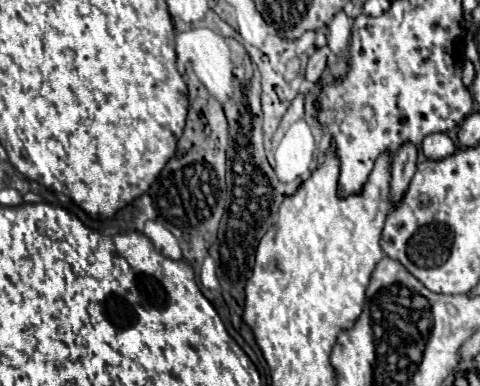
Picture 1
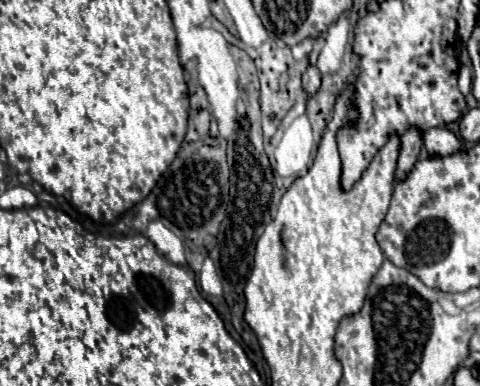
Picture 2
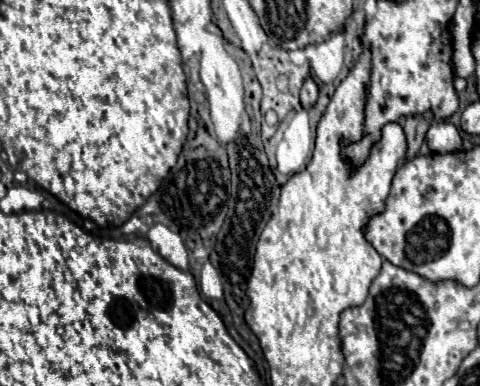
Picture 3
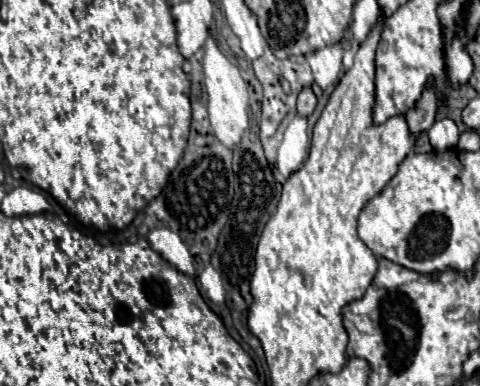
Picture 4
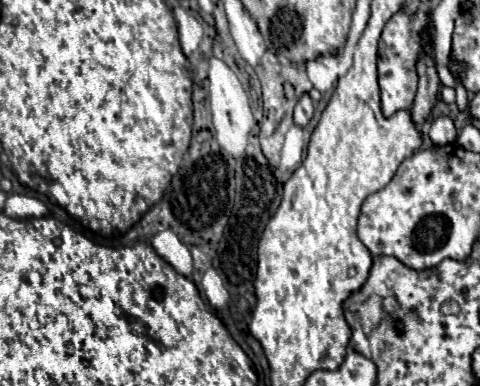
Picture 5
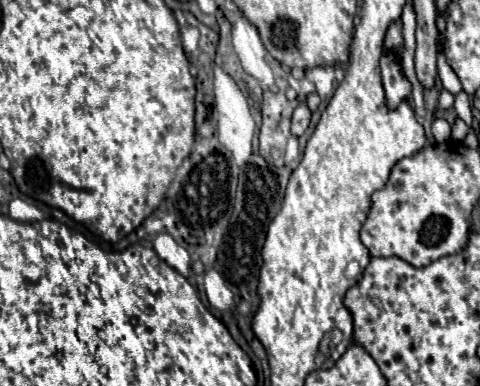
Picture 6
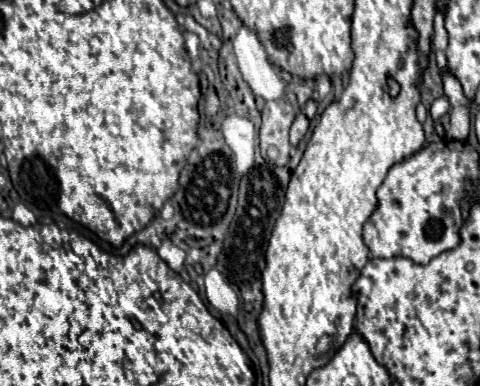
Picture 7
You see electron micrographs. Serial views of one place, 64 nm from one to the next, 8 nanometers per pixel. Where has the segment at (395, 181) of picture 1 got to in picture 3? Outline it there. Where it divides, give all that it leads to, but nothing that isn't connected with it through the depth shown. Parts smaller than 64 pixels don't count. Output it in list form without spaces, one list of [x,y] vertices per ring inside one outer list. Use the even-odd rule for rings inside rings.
[[[430,114],[416,116],[416,118],[414,116],[412,118],[406,118],[406,122],[404,122],[404,134],[406,134],[406,142],[408,142],[408,152],[406,152],[406,158],[408,160],[418,154],[418,150],[420,150],[420,146],[424,142],[426,130],[432,124],[430,118],[432,118]]]

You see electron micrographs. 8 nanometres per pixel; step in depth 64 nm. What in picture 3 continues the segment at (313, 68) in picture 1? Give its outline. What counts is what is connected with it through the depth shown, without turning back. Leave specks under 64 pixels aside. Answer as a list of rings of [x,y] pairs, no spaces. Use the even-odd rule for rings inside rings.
[[[308,76],[302,84],[302,92],[300,92],[300,102],[304,108],[310,108],[318,98],[318,84],[314,82],[312,76]]]

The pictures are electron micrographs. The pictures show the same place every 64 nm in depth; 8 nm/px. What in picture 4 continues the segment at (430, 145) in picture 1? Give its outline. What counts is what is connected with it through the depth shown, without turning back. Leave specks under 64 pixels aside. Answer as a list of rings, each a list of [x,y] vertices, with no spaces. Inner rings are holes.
[[[438,118],[428,130],[428,138],[434,150],[444,152],[444,150],[458,146],[460,132],[458,132],[458,126],[450,118]]]

